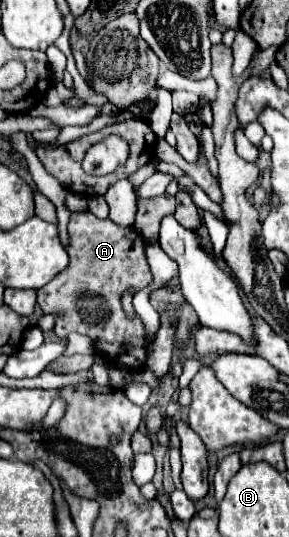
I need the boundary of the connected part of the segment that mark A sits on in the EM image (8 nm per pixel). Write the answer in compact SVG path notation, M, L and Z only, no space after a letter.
M81 211L71 213L69 221L69 257L71 263L57 279L37 289L37 305L43 313L55 315L55 335L67 339L69 333L81 333L103 343L115 343L123 351L131 353L139 361L139 369L147 363L147 347L151 339L147 337L139 317L129 319L127 335L127 315L121 307L121 297L125 291L145 289L153 277L145 259L145 243L141 235L131 227L117 227L109 219L93 219L93 213Z

